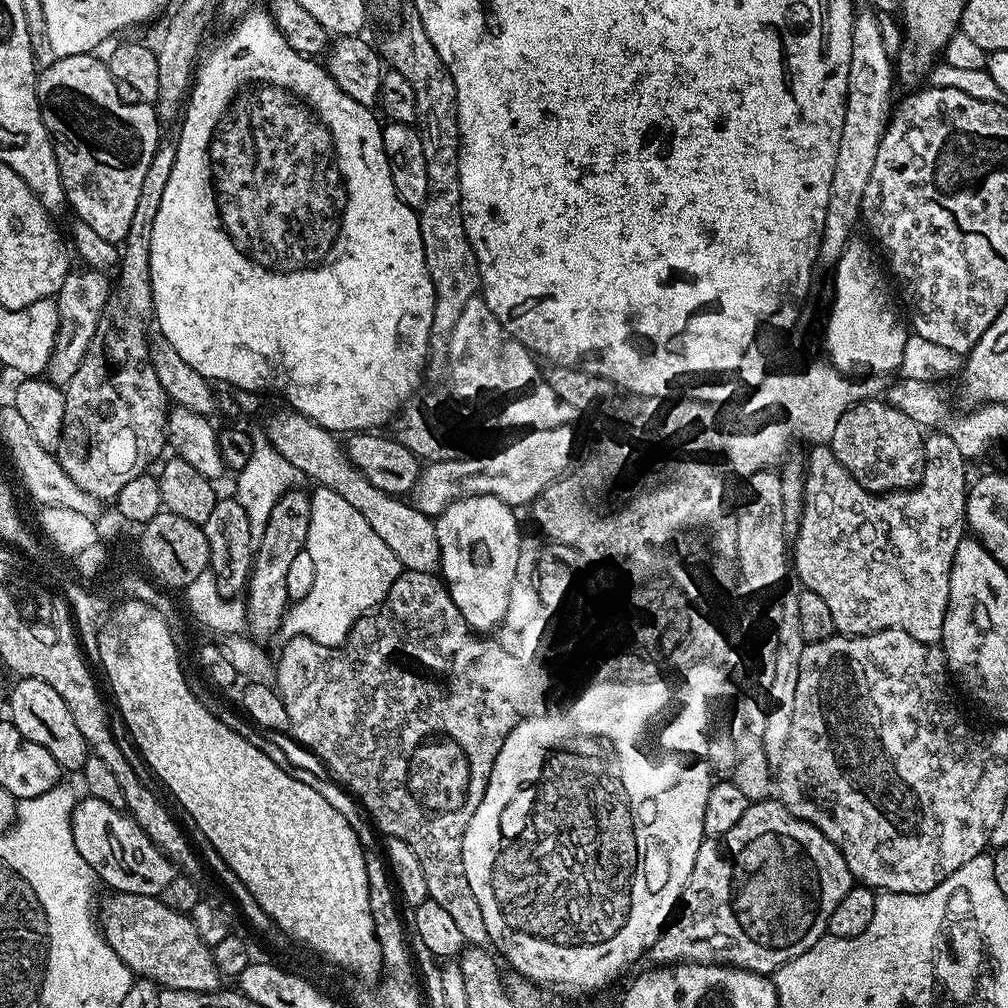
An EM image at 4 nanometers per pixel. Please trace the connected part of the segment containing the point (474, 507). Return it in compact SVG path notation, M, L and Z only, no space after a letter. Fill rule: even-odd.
M468 496L464 500L455 500L442 515L435 517L438 544L440 546L439 571L446 581L448 592L452 595L454 606L466 618L466 622L477 634L488 634L499 629L504 615L510 606L510 594L518 570L518 554L522 531L516 521L517 513L506 502L493 496Z

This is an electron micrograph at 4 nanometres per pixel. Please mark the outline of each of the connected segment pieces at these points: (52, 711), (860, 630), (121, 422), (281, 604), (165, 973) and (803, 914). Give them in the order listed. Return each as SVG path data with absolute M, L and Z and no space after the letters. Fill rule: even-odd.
M20 678L15 683L8 696L7 715L12 725L22 730L22 734L30 738L30 742L38 742L38 746L50 750L54 762L58 762L65 773L79 773L88 761L90 749L82 738L82 730L78 730L74 717L70 715L66 702L62 702L62 697L38 678Z
M929 431L924 438L924 473L920 483L915 488L909 488L903 492L868 492L851 474L834 458L831 447L816 446L811 449L812 453L806 456L806 475L804 477L804 505L800 511L800 523L795 525L795 542L790 548L790 560L796 566L796 576L804 583L803 587L809 592L819 594L826 601L826 607L830 610L830 615L834 617L836 632L846 636L868 636L872 632L881 632L887 628L897 628L906 630L918 642L927 644L939 644L942 626L946 618L948 609L948 595L950 594L950 574L952 573L952 559L958 550L960 541L966 536L966 498L968 497L968 485L970 476L964 473L966 459L961 451L957 449L957 444L946 434L937 431Z
M168 138L161 139L160 145L156 148L154 158L150 158L150 167L146 169L146 179L142 182L142 191L138 193L138 203L134 210L134 218L130 218L130 231L126 233L126 238L122 242L120 263L114 272L114 278L116 276L117 280L114 280L114 287L109 291L106 306L98 318L98 330L94 330L94 338L90 338L90 346L82 358L82 366L78 366L78 374L74 374L74 378L70 378L70 382L64 388L66 415L64 416L62 438L55 450L55 456L59 460L62 470L74 480L75 485L84 490L86 494L92 495L99 502L106 502L106 500L108 502L115 501L116 495L122 490L122 486L126 486L126 482L130 482L130 478L138 478L145 475L151 469L148 467L152 463L155 465L161 459L160 451L166 448L166 429L170 423L170 401L162 390L162 382L158 382L158 374L154 372L154 366L150 362L150 354L148 353L150 336L149 333L144 333L144 323L147 320L149 323L150 317L153 315L152 283L150 282L150 237L154 234L154 218L158 218L158 206L162 206L162 194L166 190L166 182L170 182L170 170L174 170L175 161L176 140L172 138L170 140Z
M293 490L282 494L270 513L261 544L254 548L252 572L248 575L246 585L246 628L256 638L272 636L276 631L279 633L290 604L286 590L286 573L297 554L305 551L307 527L310 526L312 513L311 495L307 491L300 491Z
M112 892L98 908L98 923L110 950L122 958L124 965L137 977L155 980L161 989L190 990L191 992L215 992L221 987L222 973L212 957L212 950L202 938L198 938L198 930L194 930L191 915L170 910L158 896L139 896L125 892Z
M769 798L749 803L746 814L742 814L742 819L725 836L721 836L718 840L706 838L700 843L700 849L694 858L694 870L690 870L688 885L684 887L684 893L680 896L678 911L665 924L660 937L652 943L650 957L652 956L653 961L651 963L656 966L675 966L681 962L714 963L733 968L744 968L748 972L775 973L776 969L783 964L798 958L798 954L806 954L806 950L810 950L818 941L824 939L828 931L830 914L834 914L838 902L842 902L842 898L846 898L846 894L853 886L854 881L850 874L850 866L846 866L846 858L842 858L838 846L834 846L834 842L830 842L830 838L826 838L826 834L822 834L822 830L818 830L810 822L800 820L794 814L790 814L790 810L786 810L786 806L781 804L779 799Z

